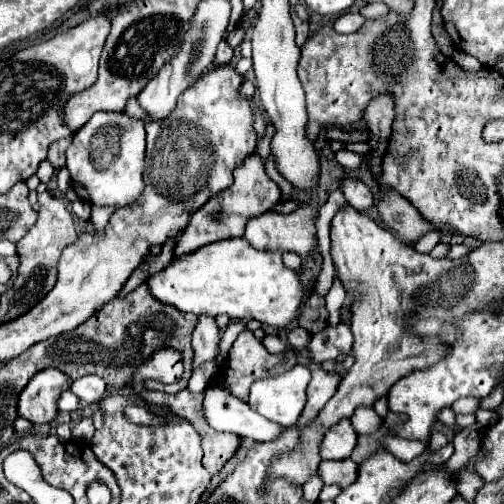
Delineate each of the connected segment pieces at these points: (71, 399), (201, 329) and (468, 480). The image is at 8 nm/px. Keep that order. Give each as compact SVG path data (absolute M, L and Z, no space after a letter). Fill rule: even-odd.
M72 392L62 394L62 398L58 400L60 412L74 412L78 406L80 406L80 398L76 398L76 394L72 394Z
M198 318L198 326L194 330L192 338L192 348L194 348L194 362L192 370L198 370L202 364L216 360L218 356L218 342L220 342L220 332L214 322L214 318Z
M460 470L456 478L456 484L458 484L458 494L462 494L468 502L472 502L476 498L476 492L478 492L478 486L482 484L482 478L478 478L476 474L470 474L470 470Z

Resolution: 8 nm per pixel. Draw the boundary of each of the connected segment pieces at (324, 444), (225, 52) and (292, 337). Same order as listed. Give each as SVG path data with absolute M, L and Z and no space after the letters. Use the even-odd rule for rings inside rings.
M342 418L324 432L320 442L320 460L344 460L350 458L356 446L356 432L348 418Z
M226 38L220 42L218 46L218 52L216 52L216 58L214 58L214 64L216 66L222 66L222 64L228 64L232 60L232 48L228 46Z
M294 326L294 328L290 328L290 330L288 330L288 344L299 351L306 347L310 338L310 333L306 330L302 330L300 326Z

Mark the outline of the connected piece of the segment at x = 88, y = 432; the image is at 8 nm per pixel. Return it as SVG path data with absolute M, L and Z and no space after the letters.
M91 417L82 418L72 429L73 439L80 439L89 442L95 433L95 428Z

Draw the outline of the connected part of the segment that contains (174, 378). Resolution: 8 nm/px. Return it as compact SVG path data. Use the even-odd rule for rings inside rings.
M158 350L138 374L134 374L134 390L142 392L142 382L152 378L160 382L178 382L182 376L182 356L176 350Z

